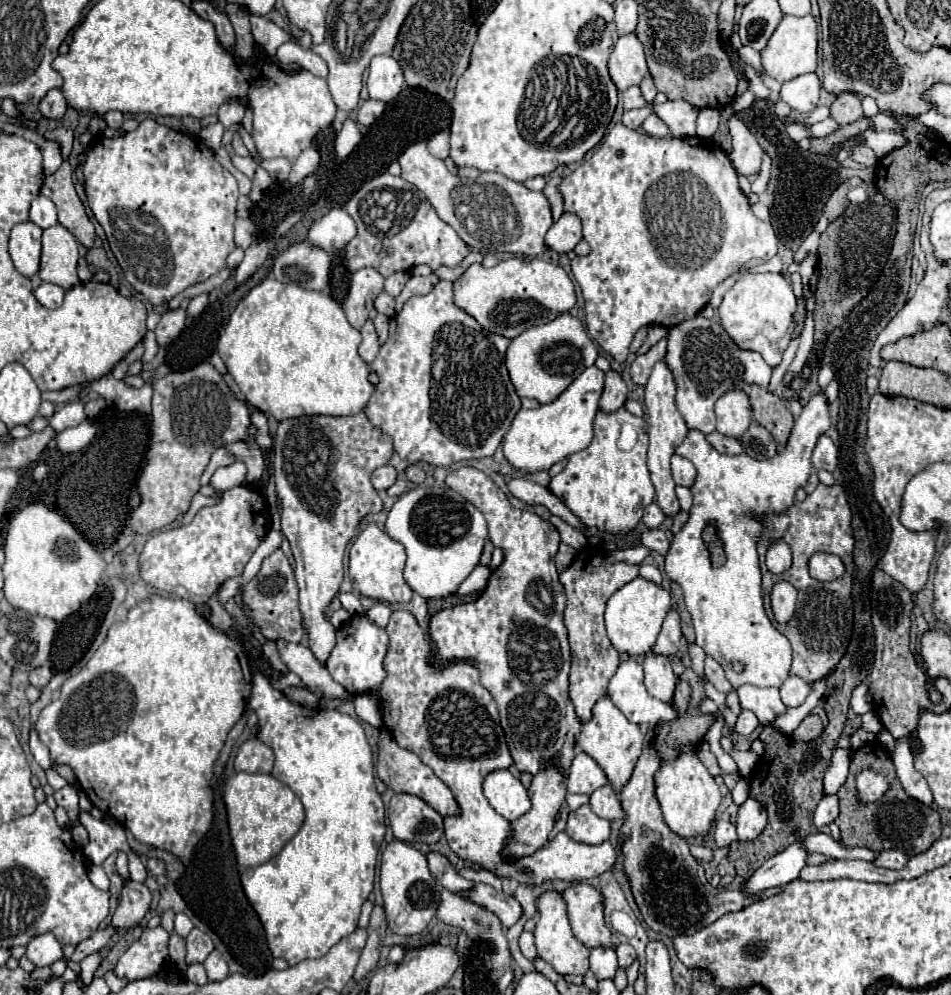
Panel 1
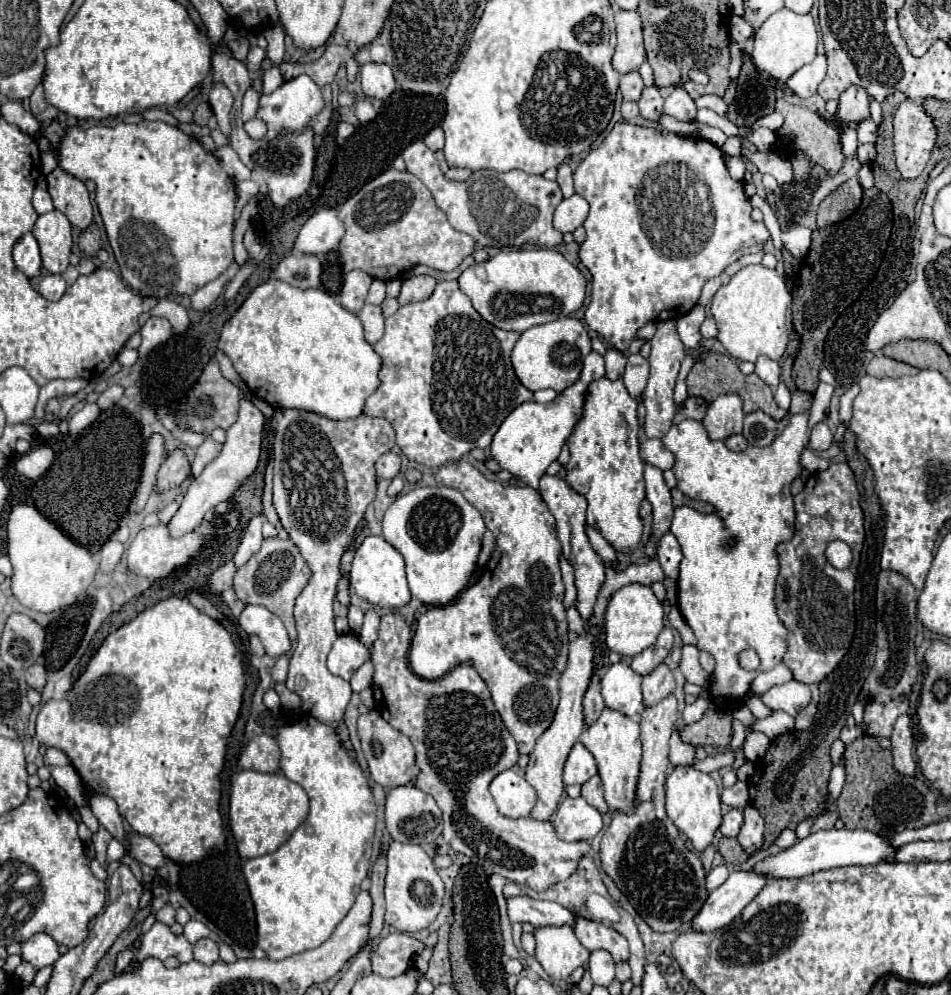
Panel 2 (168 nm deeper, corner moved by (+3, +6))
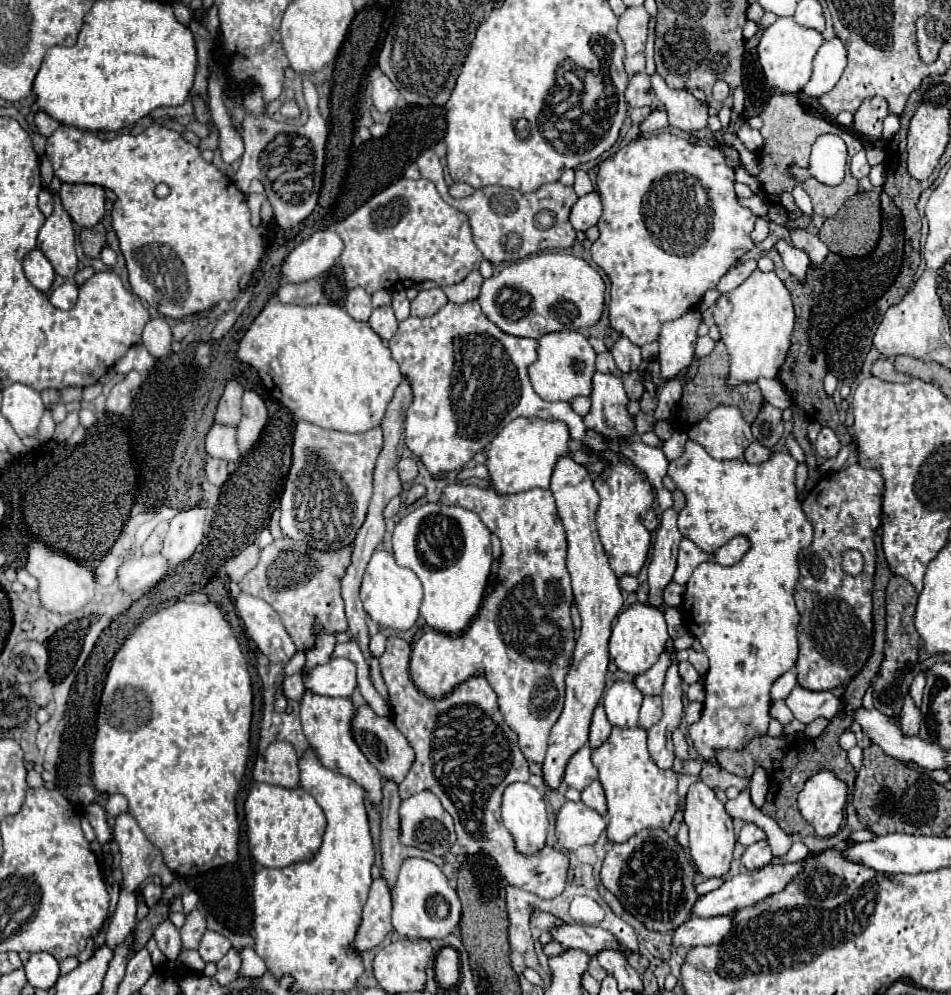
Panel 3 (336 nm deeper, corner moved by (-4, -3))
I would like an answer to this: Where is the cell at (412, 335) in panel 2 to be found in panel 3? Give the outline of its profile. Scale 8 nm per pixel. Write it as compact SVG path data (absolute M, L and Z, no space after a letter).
M478 300L464 304L448 302L434 316L410 316L402 320L398 332L388 342L388 348L412 388L412 404L406 410L406 446L428 472L440 474L462 470L474 454L486 450L508 422L518 416L538 416L544 420L566 422L570 436L592 450L604 450L608 446L614 452L622 452L656 488L660 509L672 507L673 496L662 486L662 478L670 464L662 448L648 446L640 440L604 444L598 434L584 428L582 416L578 416L568 402L542 400L534 392L526 372L528 364L536 360L538 342L502 332L482 314Z

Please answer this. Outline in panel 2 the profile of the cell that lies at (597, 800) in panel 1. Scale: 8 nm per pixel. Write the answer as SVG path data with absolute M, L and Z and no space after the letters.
M595 775L595 777L591 777L589 781L585 781L583 783L583 787L581 787L581 797L589 803L589 805L593 805L599 813L607 813L609 809L607 809L607 803L605 803L605 799L603 799L603 787L601 787L601 779Z

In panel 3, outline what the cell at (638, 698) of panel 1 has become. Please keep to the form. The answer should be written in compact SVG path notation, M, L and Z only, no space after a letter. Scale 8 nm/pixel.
M614 682L604 692L604 708L612 726L634 728L638 724L638 710L642 706L644 694L634 686L634 682Z

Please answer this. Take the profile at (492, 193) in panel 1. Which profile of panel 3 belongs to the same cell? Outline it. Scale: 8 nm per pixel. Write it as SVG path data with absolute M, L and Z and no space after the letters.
M434 150L422 152L416 164L422 178L430 180L438 188L442 200L468 216L474 244L480 248L482 256L492 264L514 262L544 250L564 250L570 248L576 240L576 232L568 222L570 208L578 200L572 186L562 186L560 182L552 182L552 184L542 184L538 190L530 194L504 186L484 186L478 188L472 196L456 200L448 194L448 186L442 174L442 164L440 158L434 154Z

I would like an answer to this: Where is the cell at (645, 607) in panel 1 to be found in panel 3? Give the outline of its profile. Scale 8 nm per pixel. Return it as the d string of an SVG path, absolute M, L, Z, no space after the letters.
M640 602L630 604L626 610L618 614L614 622L612 636L610 636L610 660L618 666L618 670L638 676L646 672L650 666L654 666L658 656L666 650L668 640L670 636L666 630L664 616L656 606L640 604Z

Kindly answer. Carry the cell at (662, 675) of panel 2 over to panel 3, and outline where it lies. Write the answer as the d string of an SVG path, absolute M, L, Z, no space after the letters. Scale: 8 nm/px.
M644 696L644 704L640 710L640 726L650 728L662 716L662 696Z

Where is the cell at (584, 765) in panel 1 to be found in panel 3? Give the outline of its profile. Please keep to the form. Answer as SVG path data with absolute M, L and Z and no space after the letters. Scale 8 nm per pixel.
M590 746L580 748L568 762L566 766L566 774L564 774L564 782L570 788L576 790L584 790L590 782L594 782L598 778L598 770L594 768L592 760L590 760Z

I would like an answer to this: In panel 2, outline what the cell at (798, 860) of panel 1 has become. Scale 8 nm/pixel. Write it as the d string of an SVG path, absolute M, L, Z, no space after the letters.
M751 871L731 873L721 887L709 893L703 909L695 915L695 921L691 921L691 929L711 933L729 925L745 909L745 905L753 901L765 883L767 877Z

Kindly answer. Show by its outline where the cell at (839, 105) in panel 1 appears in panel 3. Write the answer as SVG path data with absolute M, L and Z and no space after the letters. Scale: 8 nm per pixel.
M880 96L866 98L854 114L854 128L864 136L882 138L882 120L888 116L886 100Z

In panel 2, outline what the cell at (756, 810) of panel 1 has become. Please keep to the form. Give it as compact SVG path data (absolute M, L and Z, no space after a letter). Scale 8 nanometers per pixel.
M751 805L745 807L745 823L741 827L741 833L739 833L739 843L741 847L745 849L747 855L753 855L761 849L763 845L763 831L765 831L765 825L763 825L763 817L759 815L759 811Z

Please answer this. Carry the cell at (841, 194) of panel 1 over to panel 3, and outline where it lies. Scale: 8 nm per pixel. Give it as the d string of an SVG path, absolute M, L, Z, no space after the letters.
M858 192L852 196L834 216L826 218L820 228L820 240L830 248L830 252L850 256L866 256L874 250L880 238L880 194L878 192Z

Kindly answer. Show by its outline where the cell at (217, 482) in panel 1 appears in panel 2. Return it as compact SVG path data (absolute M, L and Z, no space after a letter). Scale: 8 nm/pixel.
M241 399L239 419L227 429L227 441L223 443L219 457L213 463L209 463L199 477L193 479L177 513L167 523L171 537L181 537L183 533L191 533L205 519L205 515L215 509L215 505L219 505L221 501L227 501L235 493L235 489L243 483L243 479L247 479L255 471L259 461L259 451L261 451L263 423L265 423L263 413L249 399Z

